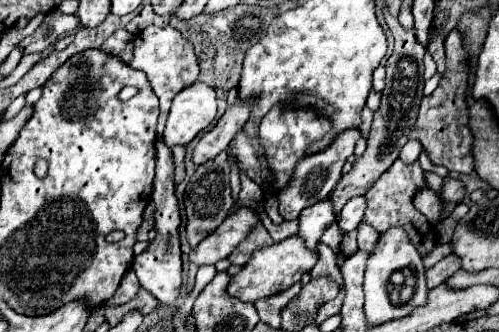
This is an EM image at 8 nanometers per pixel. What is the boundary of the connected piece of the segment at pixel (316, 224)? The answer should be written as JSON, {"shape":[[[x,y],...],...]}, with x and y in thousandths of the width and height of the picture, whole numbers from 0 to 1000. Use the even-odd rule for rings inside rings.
{"shape":[[[651,599],[643,611],[631,611],[627,623],[607,630],[607,642],[599,648],[595,666],[599,666],[595,708],[611,726],[615,744],[623,744],[627,756],[635,756],[635,732],[639,732],[647,696],[655,690],[659,672],[671,666],[663,605]]]}

